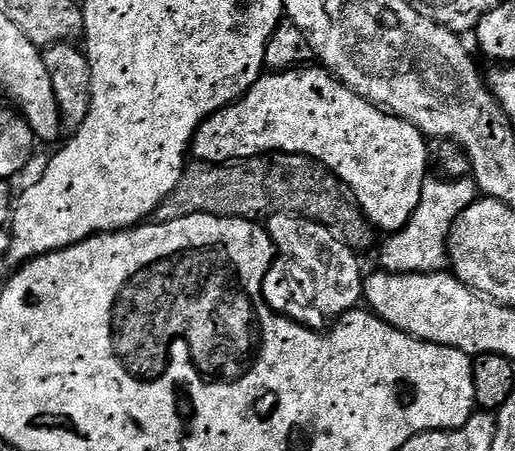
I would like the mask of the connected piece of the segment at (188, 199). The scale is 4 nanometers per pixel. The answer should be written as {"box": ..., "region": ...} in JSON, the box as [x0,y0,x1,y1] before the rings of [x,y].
{"box":[156,152,376,250],"region":[[[285,152],[253,156],[228,164],[187,163],[176,190],[172,190],[172,194],[158,207],[156,216],[159,221],[164,221],[201,212],[238,218],[243,222],[262,222],[276,214],[300,216],[303,220],[322,224],[336,239],[355,250],[372,247],[376,235],[346,185],[333,172],[308,156]]]}

